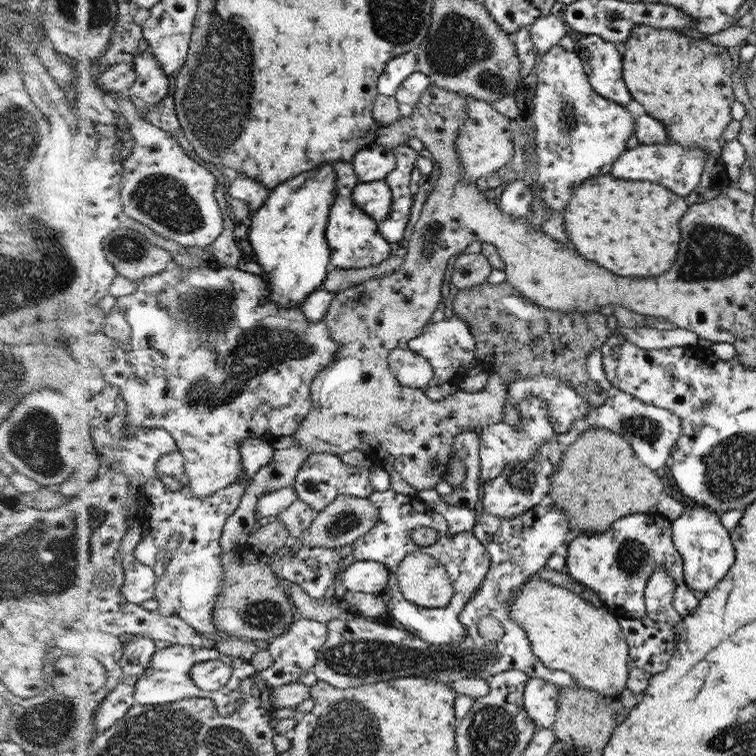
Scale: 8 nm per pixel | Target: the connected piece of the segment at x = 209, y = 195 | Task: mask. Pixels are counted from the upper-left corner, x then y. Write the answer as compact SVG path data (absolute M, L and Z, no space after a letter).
M126 92L116 93L115 98L129 120L134 140L133 153L123 165L125 210L164 238L186 247L210 249L226 228L224 211L216 198L216 174L190 158L170 131L141 118L140 108Z

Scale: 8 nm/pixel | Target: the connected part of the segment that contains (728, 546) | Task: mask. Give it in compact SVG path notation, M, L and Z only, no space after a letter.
M703 505L688 507L671 522L670 527L673 545L683 560L685 581L690 588L699 590L701 594L714 589L727 576L737 556L730 532L720 524L720 516Z

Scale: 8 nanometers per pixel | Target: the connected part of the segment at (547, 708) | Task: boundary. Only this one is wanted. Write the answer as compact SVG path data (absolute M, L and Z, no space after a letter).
M531 678L525 688L525 709L537 730L551 729L557 721L561 687L543 678Z

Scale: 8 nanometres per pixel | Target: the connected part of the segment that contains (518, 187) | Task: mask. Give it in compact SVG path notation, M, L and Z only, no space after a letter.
M522 179L507 180L499 209L514 218L526 217L532 211L533 195L533 190Z

